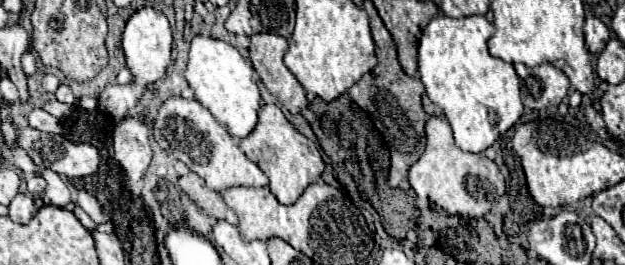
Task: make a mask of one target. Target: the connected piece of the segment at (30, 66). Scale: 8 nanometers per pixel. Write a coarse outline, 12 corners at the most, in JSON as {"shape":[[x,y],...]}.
{"shape":[[25,51],[21,57],[25,75],[37,73],[37,55]]}

